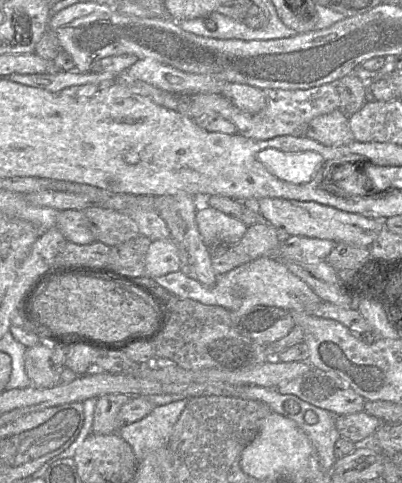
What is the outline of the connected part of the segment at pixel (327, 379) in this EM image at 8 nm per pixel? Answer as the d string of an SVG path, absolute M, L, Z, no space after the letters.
M311 368L303 375L277 386L281 394L292 394L299 399L335 413L338 416L349 415L364 411L365 399L353 391L349 385L338 377L332 377L326 372Z

